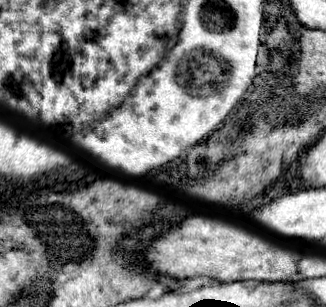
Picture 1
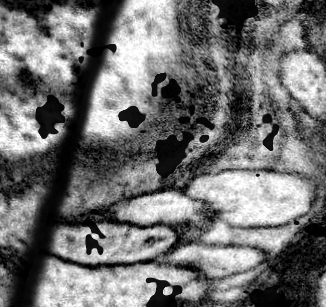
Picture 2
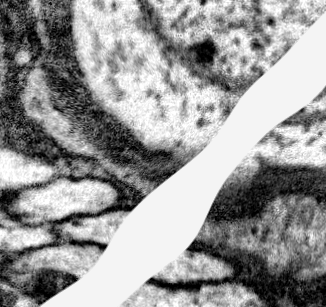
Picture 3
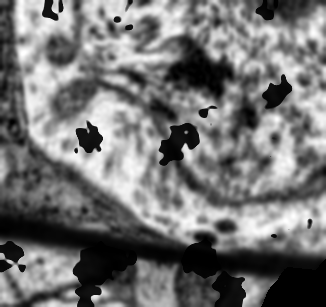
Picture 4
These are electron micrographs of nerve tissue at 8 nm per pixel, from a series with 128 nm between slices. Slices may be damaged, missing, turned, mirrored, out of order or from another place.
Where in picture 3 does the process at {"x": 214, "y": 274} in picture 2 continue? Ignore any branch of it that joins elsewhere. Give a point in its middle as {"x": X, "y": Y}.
{"x": 11, "y": 240}

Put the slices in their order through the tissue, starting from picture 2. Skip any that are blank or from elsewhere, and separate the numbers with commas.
2, 3, 1, 4

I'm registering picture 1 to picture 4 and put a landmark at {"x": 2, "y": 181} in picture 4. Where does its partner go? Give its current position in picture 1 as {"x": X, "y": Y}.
{"x": 276, "y": 125}

